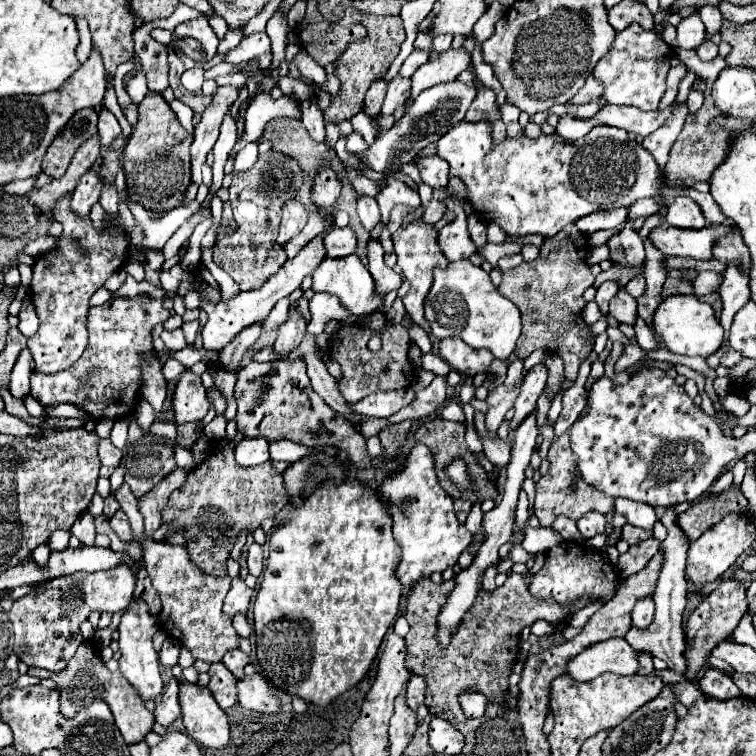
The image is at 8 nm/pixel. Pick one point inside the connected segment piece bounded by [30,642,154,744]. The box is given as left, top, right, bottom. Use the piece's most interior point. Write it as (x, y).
(86, 679)

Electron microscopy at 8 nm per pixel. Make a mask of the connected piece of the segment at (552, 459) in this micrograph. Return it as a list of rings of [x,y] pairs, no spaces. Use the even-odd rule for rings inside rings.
[[[568,432],[552,442],[552,448],[548,452],[548,462],[550,462],[550,470],[544,478],[540,478],[536,482],[536,500],[532,504],[532,512],[540,520],[542,528],[550,528],[558,514],[564,514],[572,520],[578,520],[580,516],[584,516],[590,510],[596,510],[596,512],[602,512],[602,514],[608,514],[612,510],[612,508],[590,508],[590,506],[614,506],[614,498],[604,496],[602,492],[596,492],[596,488],[592,488],[590,484],[584,484],[582,480],[580,482],[574,480],[576,456],[572,456],[570,434]],[[572,486],[576,490],[572,490]]]

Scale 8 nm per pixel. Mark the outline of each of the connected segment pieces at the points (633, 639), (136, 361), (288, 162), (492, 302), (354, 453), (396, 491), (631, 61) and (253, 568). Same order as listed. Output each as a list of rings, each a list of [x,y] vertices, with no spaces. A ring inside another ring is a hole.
[[[666,508],[666,512],[660,516],[660,522],[666,526],[668,536],[664,542],[660,542],[660,552],[664,554],[664,562],[662,562],[662,570],[658,576],[658,586],[654,592],[654,602],[656,602],[656,616],[654,622],[644,628],[630,628],[630,632],[626,634],[628,644],[632,644],[636,650],[650,650],[652,656],[660,658],[666,664],[672,664],[670,670],[684,674],[686,672],[686,660],[684,660],[684,650],[686,650],[686,634],[684,634],[684,608],[686,608],[686,596],[688,596],[688,580],[686,580],[686,554],[688,554],[688,538],[682,532],[682,528],[678,526],[678,514],[674,512],[674,508]],[[664,654],[668,654],[668,658],[664,658]]]
[[[144,294],[132,298],[112,298],[102,306],[90,308],[88,314],[88,346],[82,358],[70,368],[56,374],[32,372],[30,394],[44,406],[56,406],[70,402],[92,418],[120,420],[130,416],[138,404],[138,390],[142,384],[142,360],[152,350],[150,328],[158,322],[166,322],[170,310],[160,300],[150,300]]]
[[[268,150],[260,154],[250,170],[232,176],[232,186],[228,188],[228,192],[238,230],[236,234],[216,242],[214,262],[234,278],[242,292],[260,288],[286,262],[286,252],[276,244],[280,212],[288,200],[296,198],[298,184],[302,182],[304,172],[300,164],[292,156],[282,154],[278,150]]]
[[[470,260],[450,262],[446,268],[434,268],[434,284],[424,300],[424,316],[430,332],[442,340],[450,336],[462,338],[472,348],[486,348],[496,358],[508,358],[520,336],[520,310],[504,298],[492,284],[490,276]]]
[[[284,358],[266,364],[248,362],[244,368],[238,370],[236,376],[236,424],[248,438],[266,436],[270,442],[286,438],[310,448],[332,444],[344,448],[360,468],[368,468],[372,464],[362,434],[354,430],[354,426],[348,424],[344,416],[332,412],[332,408],[328,408],[328,404],[324,404],[324,400],[320,400],[320,396],[316,396],[316,392],[312,390],[302,358]]]
[[[422,444],[414,446],[410,456],[404,460],[404,468],[382,484],[380,498],[388,504],[394,518],[394,538],[402,546],[398,578],[408,588],[412,588],[412,584],[416,584],[422,576],[452,568],[464,548],[472,542],[472,534],[456,520],[452,498],[438,482],[430,448]]]
[[[630,24],[616,34],[612,48],[598,60],[592,74],[606,86],[604,98],[608,104],[656,110],[666,92],[666,74],[670,70],[672,54],[674,50],[656,34],[656,30],[648,32],[638,24]]]
[[[252,544],[250,548],[248,548],[248,568],[250,568],[250,574],[252,576],[260,576],[262,574],[262,568],[264,568],[264,556],[262,556],[262,546],[260,544]]]

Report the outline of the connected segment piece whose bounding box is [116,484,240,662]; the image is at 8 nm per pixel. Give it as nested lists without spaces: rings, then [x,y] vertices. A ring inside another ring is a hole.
[[[122,484],[116,498],[130,520],[134,540],[138,540],[144,548],[146,572],[160,594],[160,600],[162,600],[162,612],[158,614],[160,628],[168,636],[176,638],[184,648],[188,648],[196,660],[222,662],[224,654],[238,648],[238,642],[240,642],[240,636],[236,634],[232,620],[222,614],[222,600],[230,590],[232,578],[208,576],[190,560],[184,546],[172,546],[172,544],[164,544],[164,542],[156,542],[148,538],[144,534],[144,518],[138,512],[138,500],[130,492],[128,484]]]

